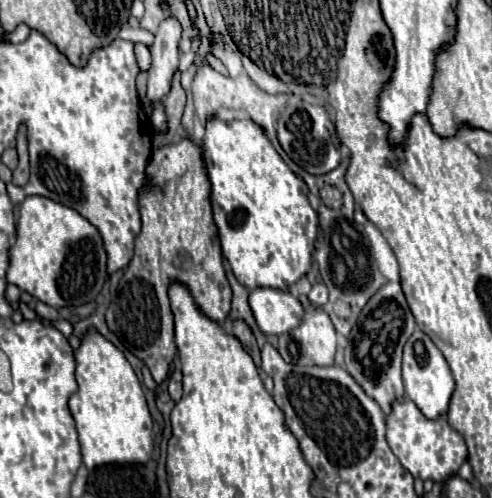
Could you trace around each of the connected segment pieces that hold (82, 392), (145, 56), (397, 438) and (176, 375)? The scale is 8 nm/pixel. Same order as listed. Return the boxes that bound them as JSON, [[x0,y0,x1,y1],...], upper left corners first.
[[68,330,154,470],[136,44,152,72],[386,398,466,480],[168,362,182,402]]

